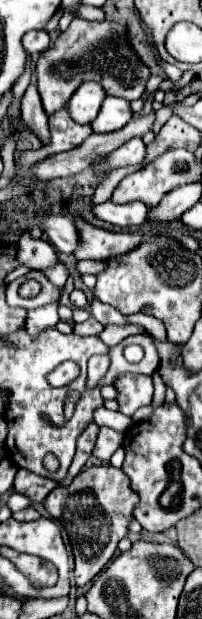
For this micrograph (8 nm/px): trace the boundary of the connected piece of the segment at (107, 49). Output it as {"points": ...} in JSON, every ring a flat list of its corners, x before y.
{"points":[[72,20,70,28,60,32,58,40,46,54,40,54,36,62,38,92,42,106,48,116,64,108,74,90,88,80,98,82,110,96,120,96,126,100,138,100,146,92,146,82,150,78,150,68,138,58,128,40,128,26,122,22,88,22]]}

